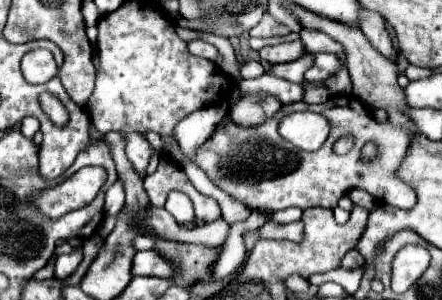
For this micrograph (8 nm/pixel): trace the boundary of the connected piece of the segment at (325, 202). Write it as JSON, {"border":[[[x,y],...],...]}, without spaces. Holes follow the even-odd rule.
{"border":[[[332,96],[324,104],[284,104],[272,118],[258,126],[238,126],[232,120],[220,124],[212,136],[198,148],[194,156],[194,164],[202,168],[208,178],[232,196],[236,202],[244,204],[250,210],[284,210],[290,206],[296,208],[334,208],[348,190],[362,188],[370,192],[378,202],[392,204],[398,208],[412,208],[414,196],[398,196],[398,166],[406,158],[410,146],[410,132],[406,128],[394,126],[390,120],[376,122],[370,110],[354,96]],[[298,110],[318,112],[330,122],[328,142],[318,152],[298,150],[294,144],[286,142],[278,134],[278,122],[282,116]],[[350,132],[354,136],[354,148],[346,156],[338,156],[332,152],[332,144]],[[366,142],[378,144],[378,158],[372,164],[360,162],[360,150]]]}

